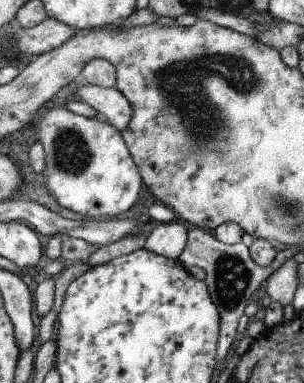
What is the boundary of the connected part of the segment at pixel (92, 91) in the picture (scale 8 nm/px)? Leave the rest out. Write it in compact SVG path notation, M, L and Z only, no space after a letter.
M86 81L83 83L85 84L77 87L74 92L75 100L97 110L98 114L104 115L111 124L115 124L117 130L123 133L133 116L127 98L116 87L104 88Z

